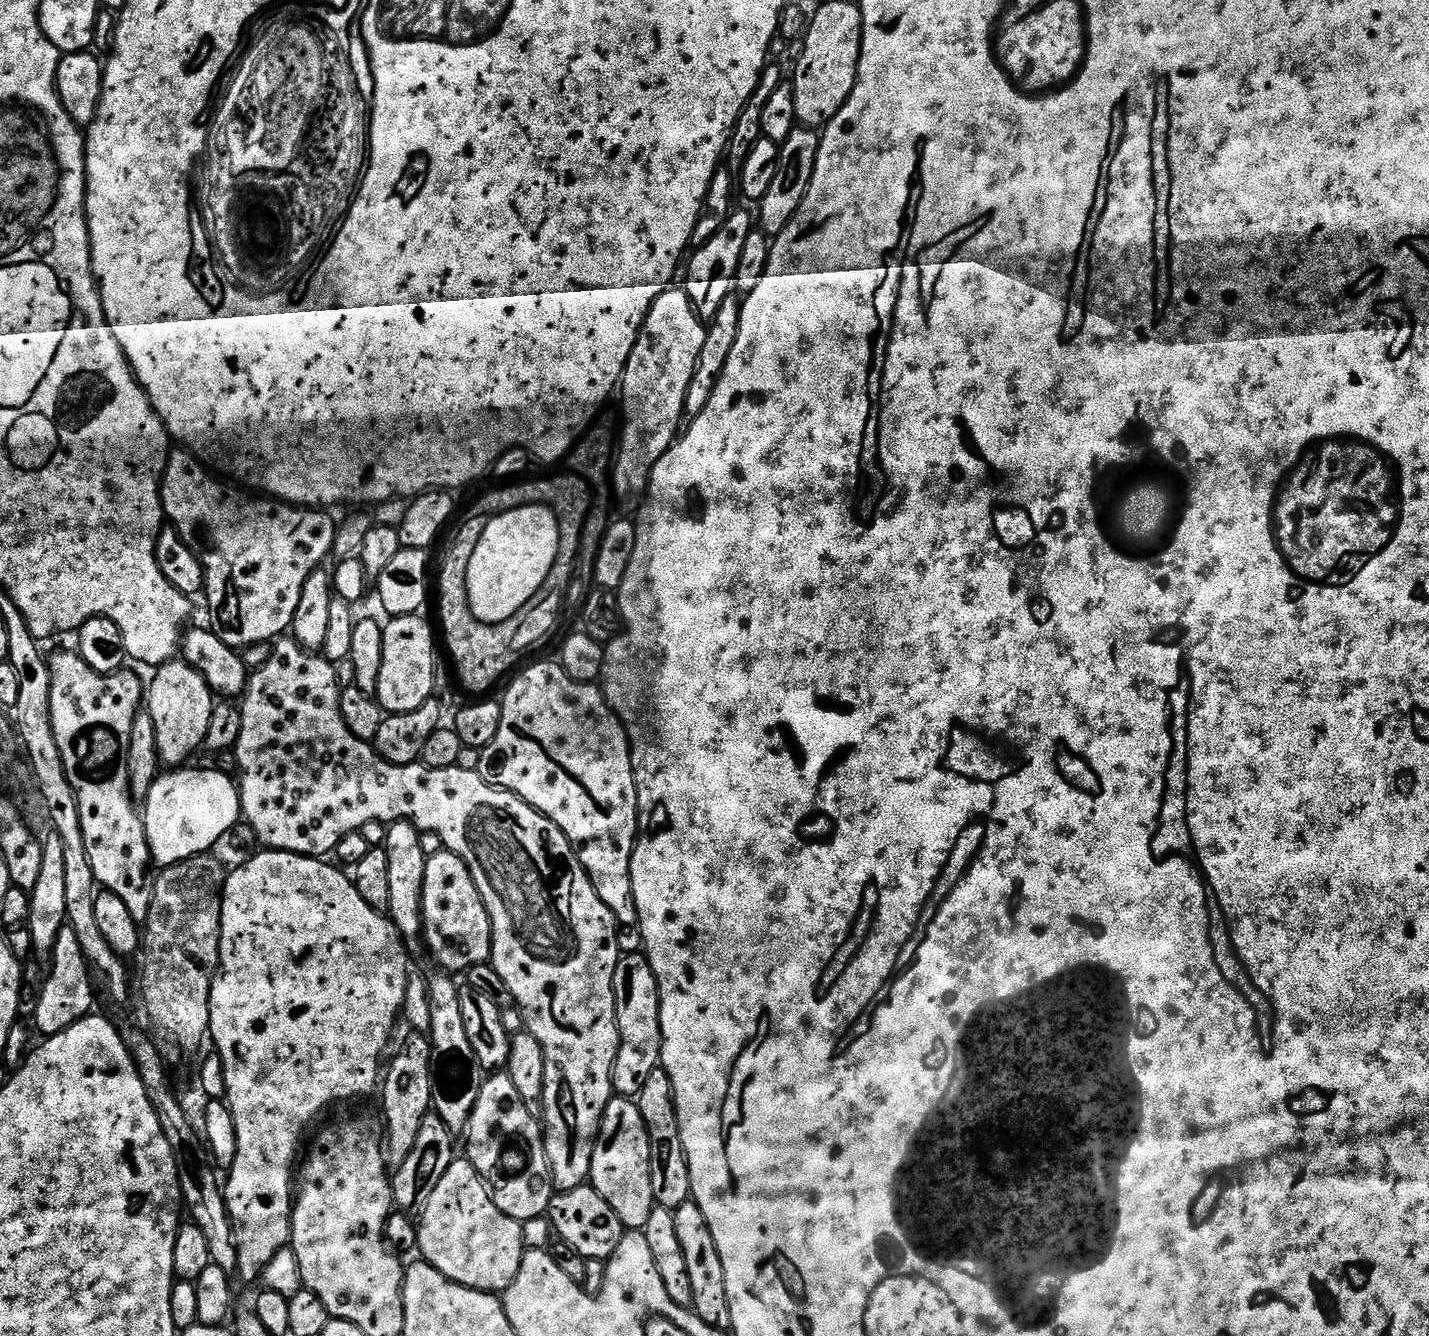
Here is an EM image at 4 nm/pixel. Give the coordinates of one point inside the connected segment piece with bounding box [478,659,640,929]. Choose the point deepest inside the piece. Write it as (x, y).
(560, 747)

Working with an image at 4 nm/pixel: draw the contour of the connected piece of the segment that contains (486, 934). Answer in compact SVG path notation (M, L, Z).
M447 850L432 852L426 862L426 878L422 886L422 914L424 915L423 943L428 943L439 967L449 974L467 973L469 968L488 964L492 958L492 919L474 886L474 878L458 858Z

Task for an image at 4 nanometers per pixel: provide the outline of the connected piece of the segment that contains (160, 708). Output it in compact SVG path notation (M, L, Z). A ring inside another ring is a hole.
M173 658L167 664L161 664L155 669L152 681L146 684L146 710L150 718L154 718L154 734L158 742L158 754L161 765L164 766L184 766L196 751L204 748L206 730L210 730L210 714L214 703L214 693L211 686L194 670L185 664L183 659Z

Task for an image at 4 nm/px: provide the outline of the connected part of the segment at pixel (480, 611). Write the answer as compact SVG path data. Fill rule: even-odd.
M528 504L491 517L468 563L468 605L483 624L506 622L531 602L558 558L559 523L545 504Z

